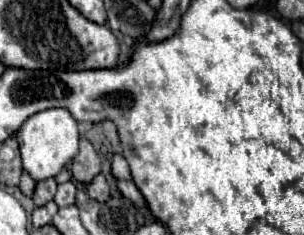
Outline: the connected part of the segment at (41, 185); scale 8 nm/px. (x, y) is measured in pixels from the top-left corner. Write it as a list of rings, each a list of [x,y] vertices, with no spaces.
[[[53,178],[43,180],[43,182],[37,182],[35,194],[33,194],[33,202],[35,202],[35,206],[45,206],[49,200],[53,200],[55,192],[57,192],[57,182],[55,182]]]

